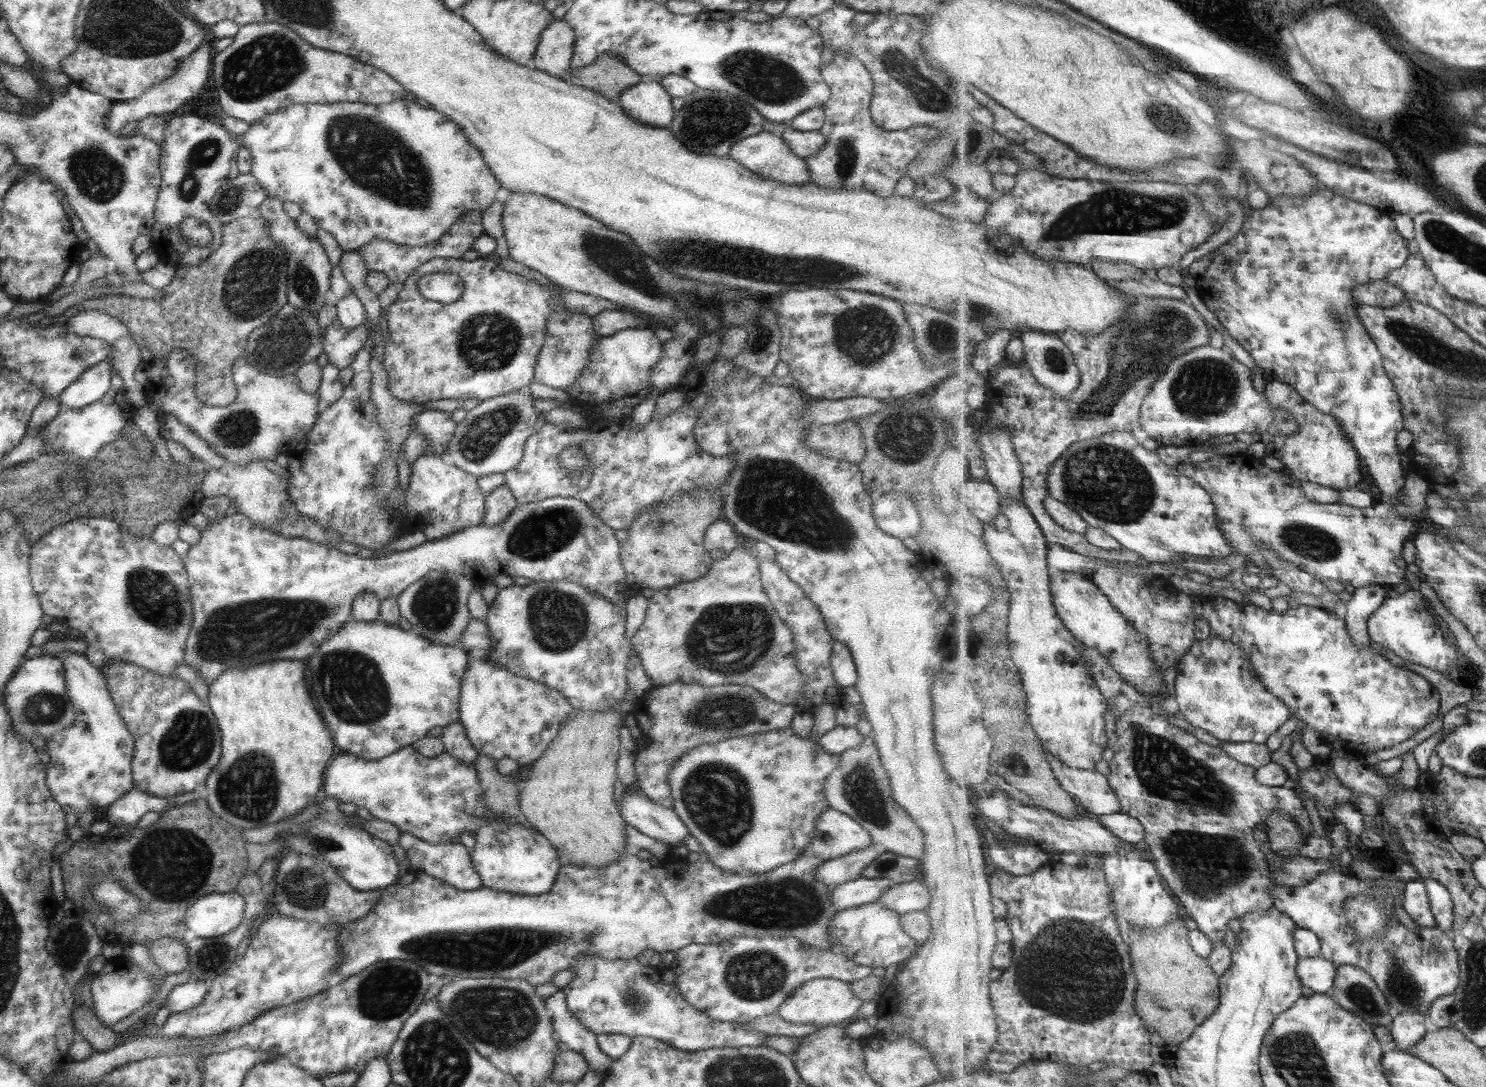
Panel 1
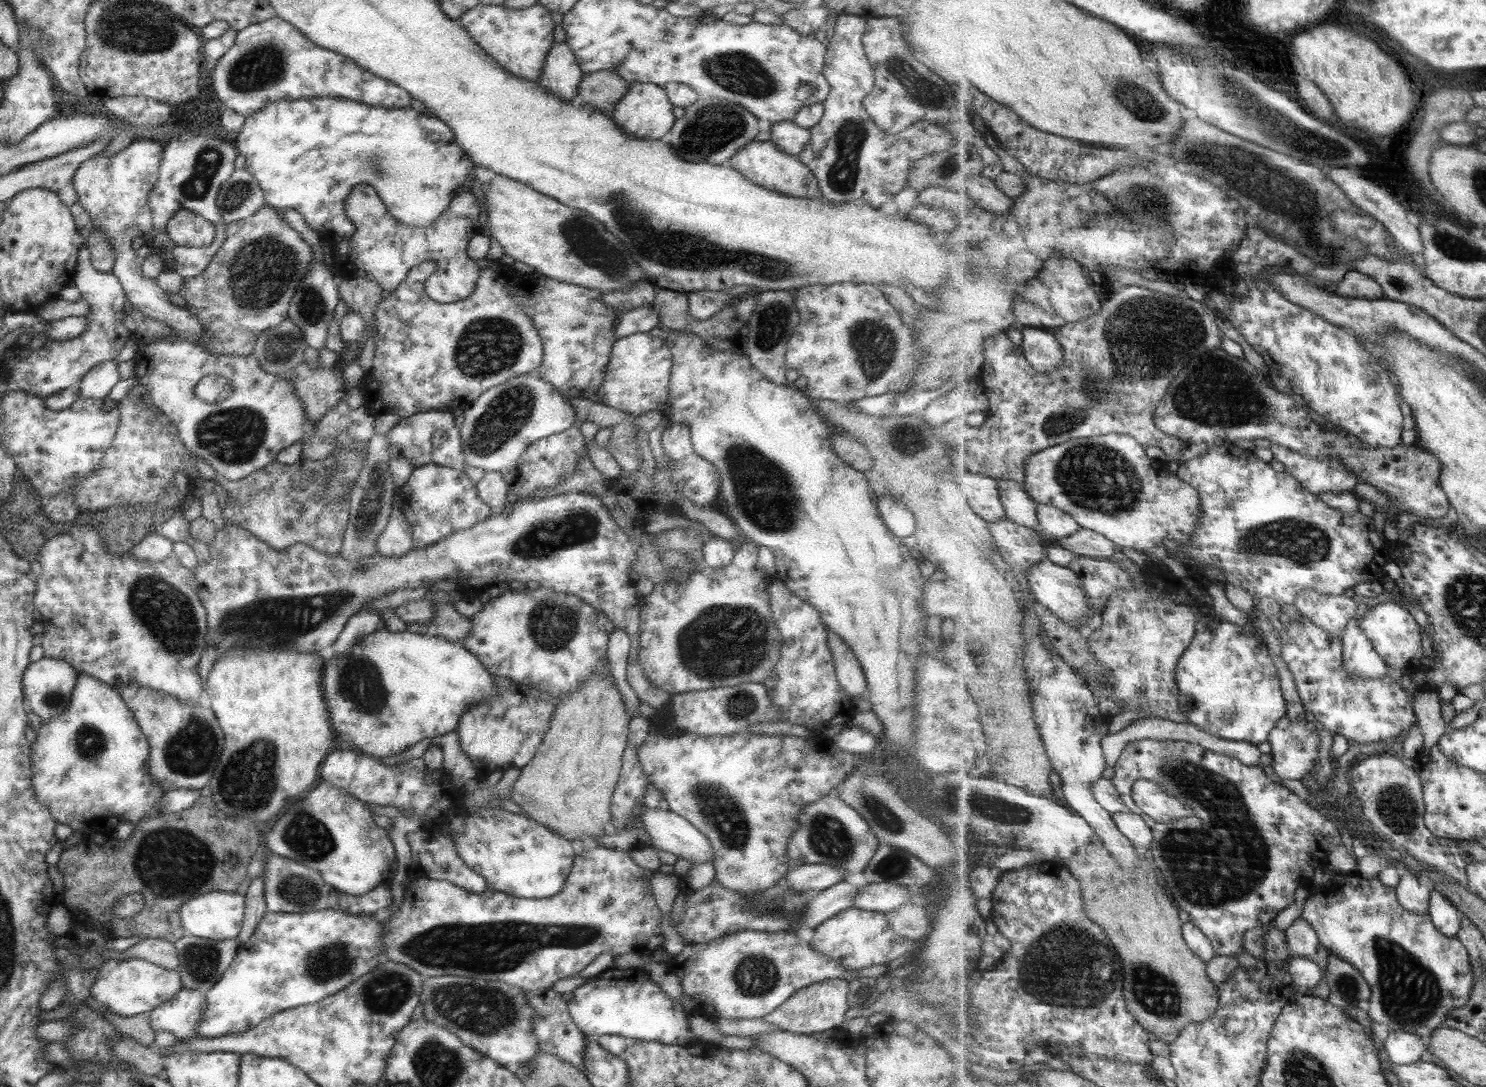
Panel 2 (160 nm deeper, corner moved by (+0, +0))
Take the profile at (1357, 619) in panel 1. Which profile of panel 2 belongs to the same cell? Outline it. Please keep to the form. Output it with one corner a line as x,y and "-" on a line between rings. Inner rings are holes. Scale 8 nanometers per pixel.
1366,605
1358,606
1356,618
1349,621
1341,637
1344,645
1346,670
1354,673
1354,678
1381,678
1387,674
1389,665
1375,650
1363,633
1362,618
1370,611

